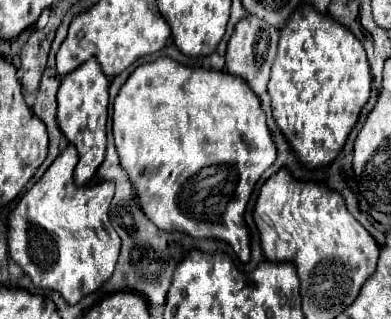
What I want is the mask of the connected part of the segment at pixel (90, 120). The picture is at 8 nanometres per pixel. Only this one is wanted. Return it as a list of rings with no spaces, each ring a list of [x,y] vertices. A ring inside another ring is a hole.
[[[86,62],[74,72],[70,72],[58,88],[58,112],[56,120],[62,134],[78,150],[78,164],[74,170],[74,184],[84,186],[90,182],[104,160],[106,152],[106,118],[108,118],[108,78],[104,76],[100,64]]]

